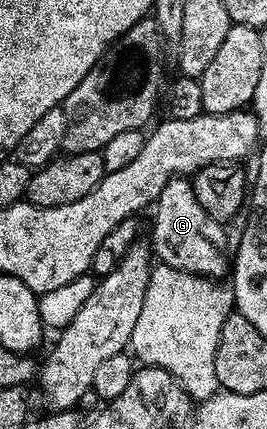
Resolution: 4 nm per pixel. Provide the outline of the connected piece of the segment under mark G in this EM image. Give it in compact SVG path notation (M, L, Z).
M175 176L168 182L155 200L154 212L149 243L160 265L203 277L223 278L228 275L229 248L227 252L227 232L223 229L226 227L214 220L201 202L197 202L194 183L188 177Z

